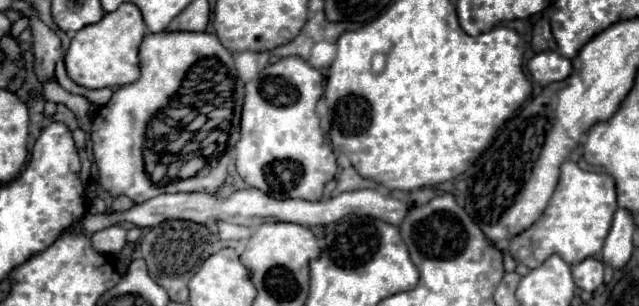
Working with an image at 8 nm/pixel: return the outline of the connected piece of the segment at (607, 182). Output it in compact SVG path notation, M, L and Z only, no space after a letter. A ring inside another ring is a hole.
M564 161L562 167L560 167L558 187L556 187L548 207L526 231L508 239L508 251L510 251L510 255L514 257L516 263L524 263L528 269L540 267L554 253L564 257L564 261L568 261L570 265L574 265L576 261L584 261L584 257L594 257L602 249L602 243L608 235L612 217L616 213L616 207L618 207L616 205L616 185L614 185L614 179L608 173L582 171L574 161Z

